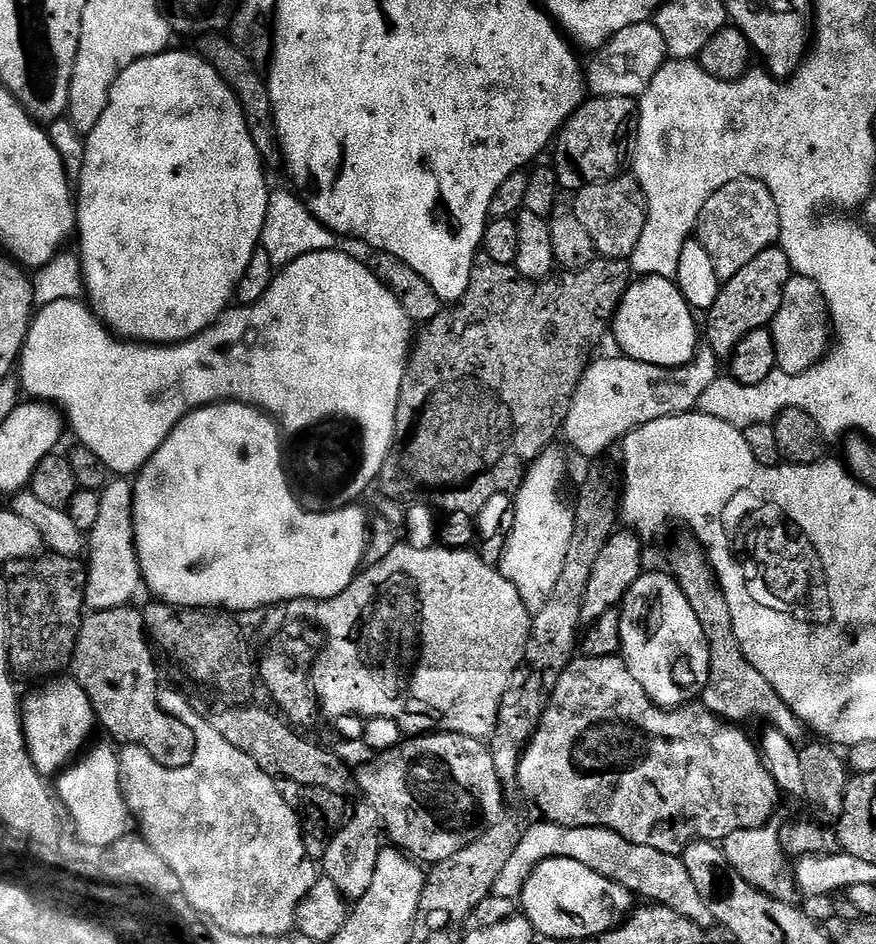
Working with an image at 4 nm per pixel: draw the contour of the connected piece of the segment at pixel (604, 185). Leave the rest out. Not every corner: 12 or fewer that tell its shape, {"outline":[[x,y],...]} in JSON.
{"outline":[[635,175],[584,185],[574,207],[601,257],[632,257],[648,221]]}

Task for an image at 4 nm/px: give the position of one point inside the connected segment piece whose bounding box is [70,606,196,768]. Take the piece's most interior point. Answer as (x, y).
(112, 663)

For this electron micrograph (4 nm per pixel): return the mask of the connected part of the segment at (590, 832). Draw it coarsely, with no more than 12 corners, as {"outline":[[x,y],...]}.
{"outline":[[527,825],[492,887],[519,901],[528,875],[570,858],[633,897],[713,923],[680,856],[608,828]]}

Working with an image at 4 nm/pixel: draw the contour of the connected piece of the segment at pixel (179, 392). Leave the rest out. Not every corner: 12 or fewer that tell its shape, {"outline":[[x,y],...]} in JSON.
{"outline":[[315,252],[181,344],[43,305],[25,397],[136,474],[198,408],[348,412],[377,483],[414,322]]}

